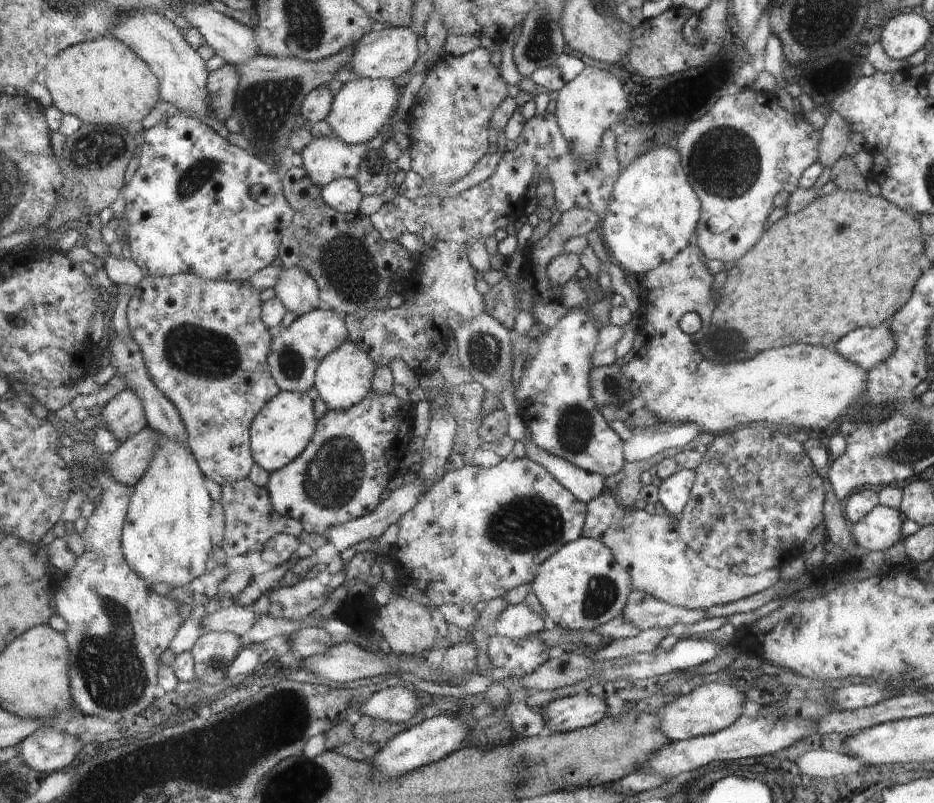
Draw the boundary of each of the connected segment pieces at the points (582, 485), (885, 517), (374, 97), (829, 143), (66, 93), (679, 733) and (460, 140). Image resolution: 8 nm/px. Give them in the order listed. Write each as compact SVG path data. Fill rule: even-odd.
M531 438L524 439L523 443L525 446L524 456L546 468L546 471L556 478L566 490L570 490L579 502L588 503L602 495L606 482L600 474L585 472L562 458L548 454Z
M879 504L862 521L851 525L856 543L869 551L885 551L901 539L900 510Z
M358 77L343 83L338 94L333 96L330 114L325 121L333 127L338 139L351 145L361 145L374 138L384 122L392 116L398 106L398 90L392 79L370 79Z
M833 110L822 128L819 157L822 166L834 166L838 159L849 151L851 132L849 122Z
M112 36L71 46L58 56L46 59L45 64L48 66L37 74L39 84L47 86L54 98L54 104L58 105L65 114L78 114L88 124L124 127L132 122L142 122L152 114L152 110L160 102L161 79L152 72L146 59L142 58L133 47ZM40 74L46 76L46 84L40 82Z
M712 682L698 686L686 696L681 695L674 702L657 710L661 719L662 734L668 740L678 742L694 738L694 736L717 734L720 730L729 728L730 724L738 718L742 702L744 702L740 689L738 686L730 686L727 682Z
M486 45L459 56L445 54L429 67L408 112L411 170L420 176L421 188L448 184L465 177L488 152L490 116L505 102L508 84L492 64Z

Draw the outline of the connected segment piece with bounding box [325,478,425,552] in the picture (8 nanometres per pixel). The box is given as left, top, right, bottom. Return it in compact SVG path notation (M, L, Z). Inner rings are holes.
M420 478L408 484L394 486L389 501L384 501L373 513L326 530L328 543L342 552L363 540L378 540L390 525L396 525L406 512L414 508L424 492L424 484Z

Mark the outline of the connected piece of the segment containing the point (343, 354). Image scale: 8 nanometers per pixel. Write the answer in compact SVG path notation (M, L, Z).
M348 340L344 346L323 359L316 370L314 386L318 390L322 402L326 404L330 411L348 410L354 405L360 404L371 392L372 376L374 376L374 370L377 370L377 368L374 366L374 362L370 360L370 357L367 352L364 352L364 348L356 346Z

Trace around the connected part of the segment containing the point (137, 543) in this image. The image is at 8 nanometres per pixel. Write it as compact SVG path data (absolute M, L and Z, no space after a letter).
M160 433L158 452L145 478L136 487L129 509L129 518L123 535L124 554L130 568L150 584L171 584L174 587L188 586L196 578L207 574L206 566L212 554L215 522L212 517L213 497L206 484L206 474L188 442Z

